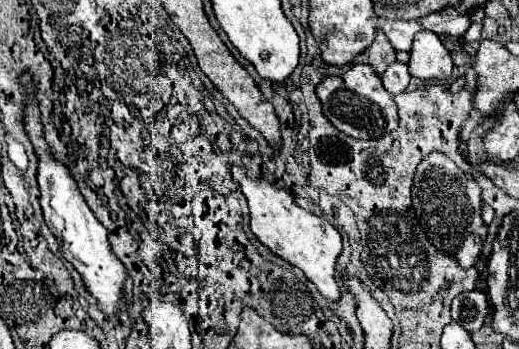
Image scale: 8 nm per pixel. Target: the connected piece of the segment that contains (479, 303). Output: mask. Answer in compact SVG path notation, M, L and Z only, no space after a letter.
M482 291L462 293L452 301L452 321L460 323L468 333L478 331L488 315L490 305Z

